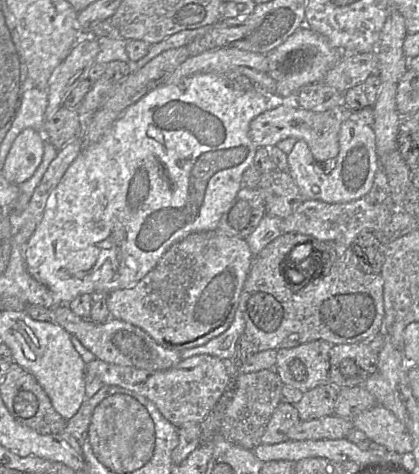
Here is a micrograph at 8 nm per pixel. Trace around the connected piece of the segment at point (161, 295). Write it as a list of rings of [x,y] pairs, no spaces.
[[[219,229],[195,232],[187,235],[180,241],[173,244],[161,257],[157,265],[134,287],[127,289],[114,290],[108,295],[108,309],[112,317],[135,325],[147,332],[157,343],[164,347],[176,351],[183,351],[193,347],[201,346],[207,343],[212,338],[215,338],[225,332],[232,321],[239,305],[240,295],[243,290],[245,280],[251,267],[253,254],[248,246],[245,238],[238,238],[227,235]]]

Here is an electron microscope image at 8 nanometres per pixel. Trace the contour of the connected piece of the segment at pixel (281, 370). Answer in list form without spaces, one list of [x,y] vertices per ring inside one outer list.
[[[315,340],[277,350],[274,370],[283,385],[305,393],[329,382],[331,347],[326,341]]]

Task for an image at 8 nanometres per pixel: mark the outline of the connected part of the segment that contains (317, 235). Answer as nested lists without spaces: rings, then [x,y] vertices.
[[[366,197],[344,203],[305,200],[291,215],[281,220],[281,231],[298,232],[310,235],[319,241],[352,246],[363,231],[382,230],[389,223],[394,208],[390,202],[373,204]]]

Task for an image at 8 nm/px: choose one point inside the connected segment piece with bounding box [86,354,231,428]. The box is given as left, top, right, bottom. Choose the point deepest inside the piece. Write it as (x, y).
(186, 393)

